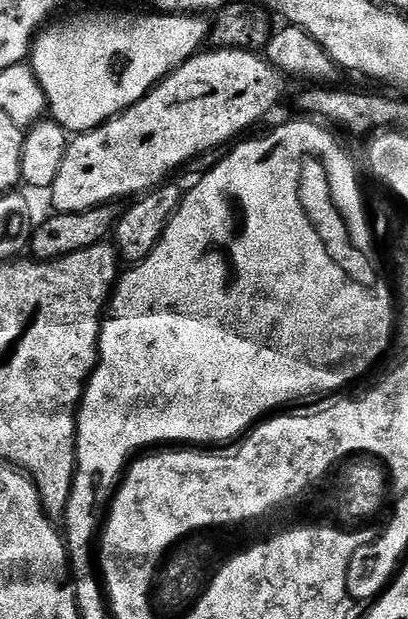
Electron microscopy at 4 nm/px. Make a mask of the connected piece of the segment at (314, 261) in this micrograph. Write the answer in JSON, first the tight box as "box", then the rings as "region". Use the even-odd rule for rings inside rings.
{"box":[63,117,389,540],"region":[[[309,117],[297,118],[301,119],[285,123],[258,139],[246,138],[241,141],[246,143],[238,142],[226,159],[218,158],[214,167],[204,172],[200,176],[202,179],[190,191],[184,192],[179,209],[165,227],[163,237],[159,237],[159,245],[151,249],[145,260],[118,278],[101,320],[97,367],[85,385],[75,412],[77,471],[73,475],[73,488],[63,516],[66,540],[71,537],[71,531],[77,531],[77,537],[85,539],[85,523],[93,521],[87,517],[93,517],[89,513],[89,501],[95,487],[116,488],[130,462],[132,451],[149,447],[152,443],[201,445],[197,443],[225,443],[236,435],[244,436],[258,421],[284,408],[281,407],[284,403],[309,399],[312,395],[324,396],[337,387],[337,383],[345,383],[349,375],[357,375],[357,371],[361,371],[361,367],[365,367],[365,363],[381,351],[383,340],[389,336],[389,295],[386,295],[379,281],[379,255],[369,233],[369,222],[359,209],[359,193],[363,190],[363,183],[357,180],[352,157],[337,144],[336,137],[332,135],[334,132],[328,126]]]}

